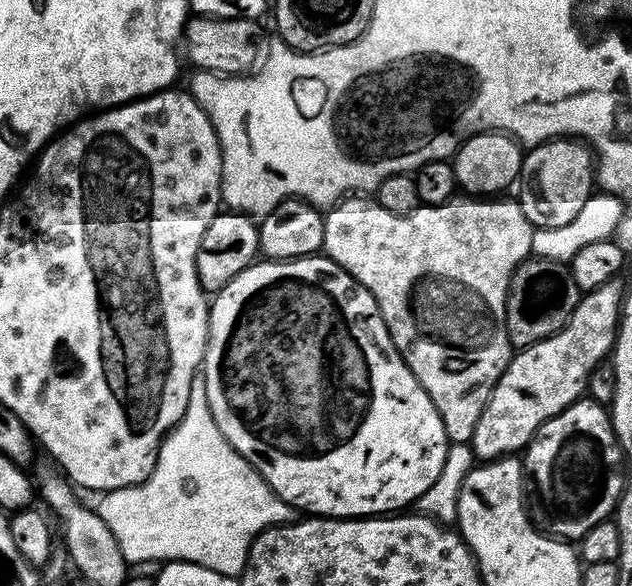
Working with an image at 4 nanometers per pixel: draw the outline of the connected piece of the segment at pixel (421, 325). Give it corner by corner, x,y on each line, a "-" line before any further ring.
350,195
338,201
325,214
324,239
322,249
325,256
331,257
337,265
347,269
355,281
360,282
366,290
378,301
382,317
390,332
392,343
398,348
399,358
410,368
413,380
430,396
430,402
436,407
440,419
444,423
447,442
462,441
469,443
476,431
476,423
484,411
486,401
494,389
494,384
500,379
510,363
512,356
512,342
506,330
506,292
510,286
510,277
514,269
521,266
531,256
532,237
535,226
530,224
530,219
525,208
521,209
514,201
498,201
502,199
479,199
474,195
458,195
446,201
443,205
419,204
411,213
393,213
388,211
377,200
370,201
366,195

